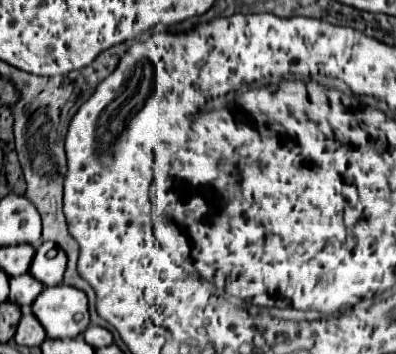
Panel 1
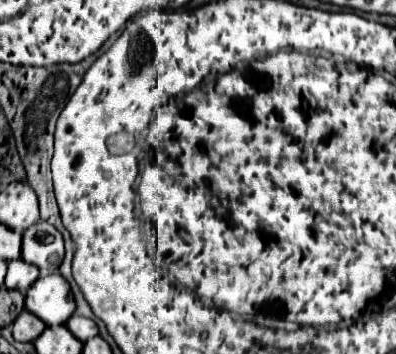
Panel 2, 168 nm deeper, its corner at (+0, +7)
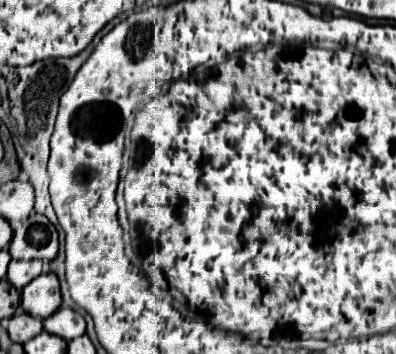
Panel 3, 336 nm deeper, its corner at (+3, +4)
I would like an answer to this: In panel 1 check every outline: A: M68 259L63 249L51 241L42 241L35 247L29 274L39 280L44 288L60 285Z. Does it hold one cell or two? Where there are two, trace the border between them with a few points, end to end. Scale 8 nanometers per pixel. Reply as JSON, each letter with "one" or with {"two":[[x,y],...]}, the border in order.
{"A":"one"}

